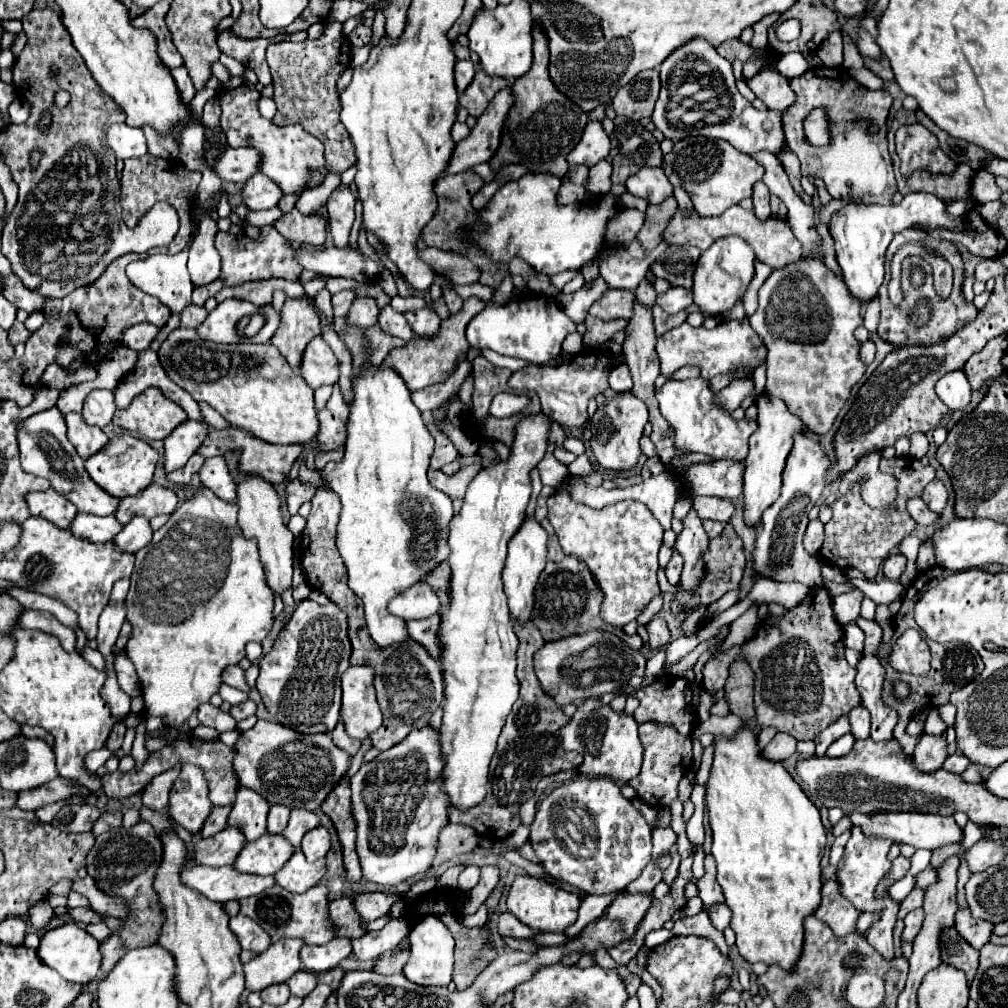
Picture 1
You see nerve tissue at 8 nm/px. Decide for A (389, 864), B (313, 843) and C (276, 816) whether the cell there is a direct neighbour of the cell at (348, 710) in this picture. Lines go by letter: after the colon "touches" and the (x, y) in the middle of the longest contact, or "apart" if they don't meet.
A: touches (357, 771)
B: apart
C: apart

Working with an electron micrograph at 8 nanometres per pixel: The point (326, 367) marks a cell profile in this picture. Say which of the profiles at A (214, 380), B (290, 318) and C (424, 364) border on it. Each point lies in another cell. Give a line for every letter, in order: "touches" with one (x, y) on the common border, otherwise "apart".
A: touches (304, 380)
B: touches (305, 349)
C: apart

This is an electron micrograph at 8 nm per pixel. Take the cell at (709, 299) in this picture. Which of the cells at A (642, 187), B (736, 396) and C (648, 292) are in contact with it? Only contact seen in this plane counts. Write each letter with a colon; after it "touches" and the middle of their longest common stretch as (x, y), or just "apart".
A: apart
B: apart
C: apart

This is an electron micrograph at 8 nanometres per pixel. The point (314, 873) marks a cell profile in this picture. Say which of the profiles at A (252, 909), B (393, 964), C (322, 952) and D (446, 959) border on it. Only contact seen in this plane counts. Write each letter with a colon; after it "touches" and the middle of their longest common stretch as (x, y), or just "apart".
A: touches (295, 892)
B: apart
C: apart
D: apart

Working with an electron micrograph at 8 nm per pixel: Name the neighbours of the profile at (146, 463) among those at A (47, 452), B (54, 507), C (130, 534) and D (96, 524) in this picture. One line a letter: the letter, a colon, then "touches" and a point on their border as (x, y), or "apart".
A: touches (97, 483)
B: apart
C: apart
D: apart

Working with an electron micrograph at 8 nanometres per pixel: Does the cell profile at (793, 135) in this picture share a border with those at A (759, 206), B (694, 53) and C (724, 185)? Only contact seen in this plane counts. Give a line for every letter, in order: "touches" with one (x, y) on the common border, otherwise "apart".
A: apart
B: touches (783, 130)
C: apart

